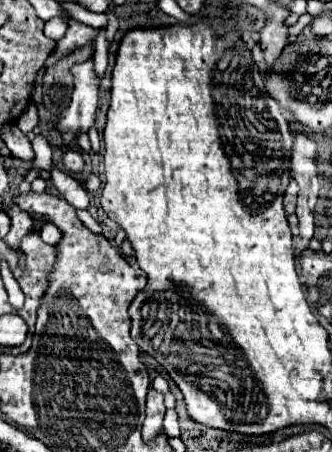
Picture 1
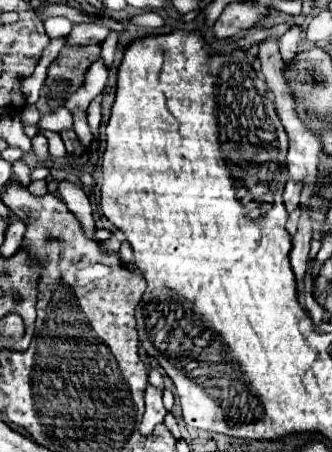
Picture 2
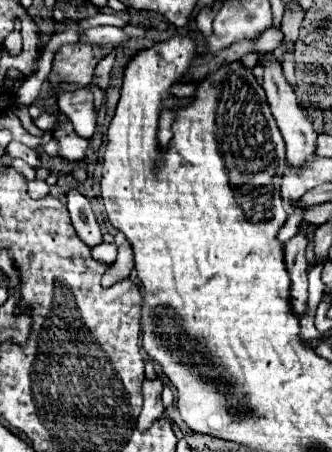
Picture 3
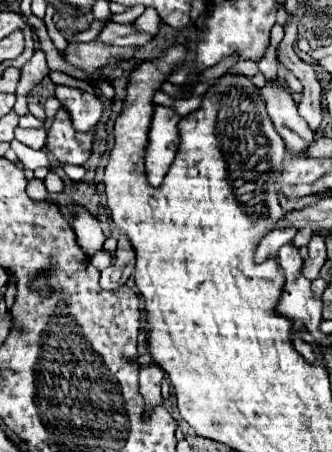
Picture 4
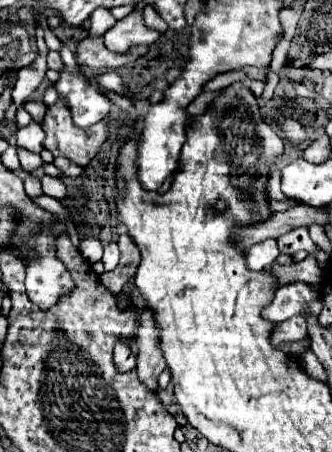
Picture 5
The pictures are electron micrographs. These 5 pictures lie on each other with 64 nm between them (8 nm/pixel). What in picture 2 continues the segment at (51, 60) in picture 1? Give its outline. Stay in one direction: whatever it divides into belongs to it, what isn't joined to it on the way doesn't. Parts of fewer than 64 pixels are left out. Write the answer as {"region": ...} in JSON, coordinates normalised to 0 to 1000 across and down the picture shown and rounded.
{"region":[[[223,53],[217,71],[199,80],[193,102],[235,102],[235,97],[301,97],[325,80],[325,62],[295,53]]]}

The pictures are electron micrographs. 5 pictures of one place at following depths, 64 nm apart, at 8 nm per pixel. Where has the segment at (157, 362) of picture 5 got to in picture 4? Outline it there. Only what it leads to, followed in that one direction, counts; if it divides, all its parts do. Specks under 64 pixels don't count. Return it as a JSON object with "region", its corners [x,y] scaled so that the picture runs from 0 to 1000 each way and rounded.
{"region":[[[452,805],[452,814],[422,814],[422,872],[440,889],[440,912],[434,929],[458,916],[464,903],[488,898],[488,872],[482,872],[482,845],[494,836],[494,823],[482,819],[476,805]]]}

